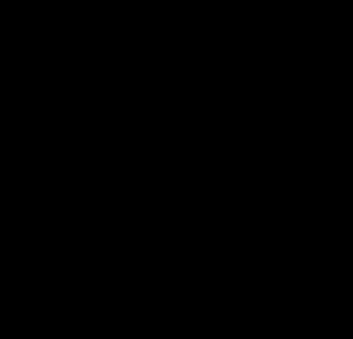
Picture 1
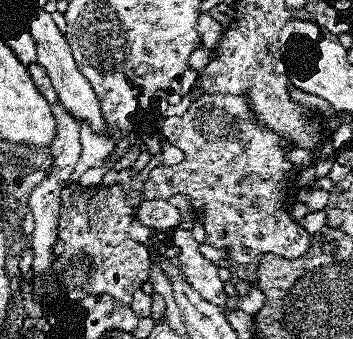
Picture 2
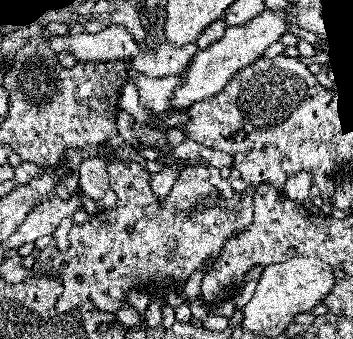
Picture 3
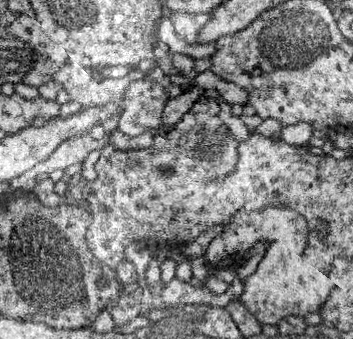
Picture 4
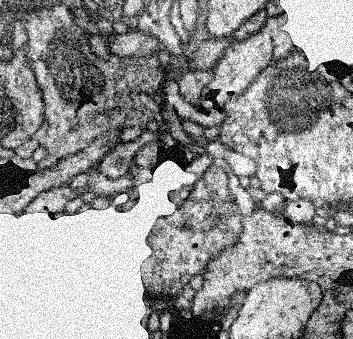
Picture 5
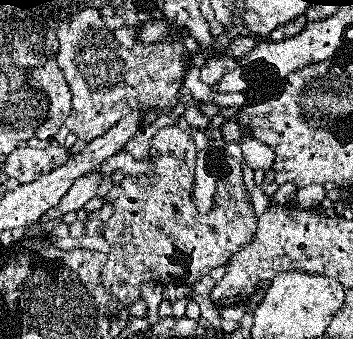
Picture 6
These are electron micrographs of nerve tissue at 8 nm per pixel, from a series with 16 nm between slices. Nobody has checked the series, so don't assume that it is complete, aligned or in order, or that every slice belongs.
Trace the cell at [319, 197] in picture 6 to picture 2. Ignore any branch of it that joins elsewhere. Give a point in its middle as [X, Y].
[212, 31]

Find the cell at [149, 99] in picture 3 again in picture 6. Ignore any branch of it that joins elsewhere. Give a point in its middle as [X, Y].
[213, 72]

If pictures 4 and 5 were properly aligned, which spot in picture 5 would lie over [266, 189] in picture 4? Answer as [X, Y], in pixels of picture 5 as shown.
[273, 262]

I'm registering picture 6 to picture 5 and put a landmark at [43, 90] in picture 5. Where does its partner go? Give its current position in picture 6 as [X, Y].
[71, 83]

